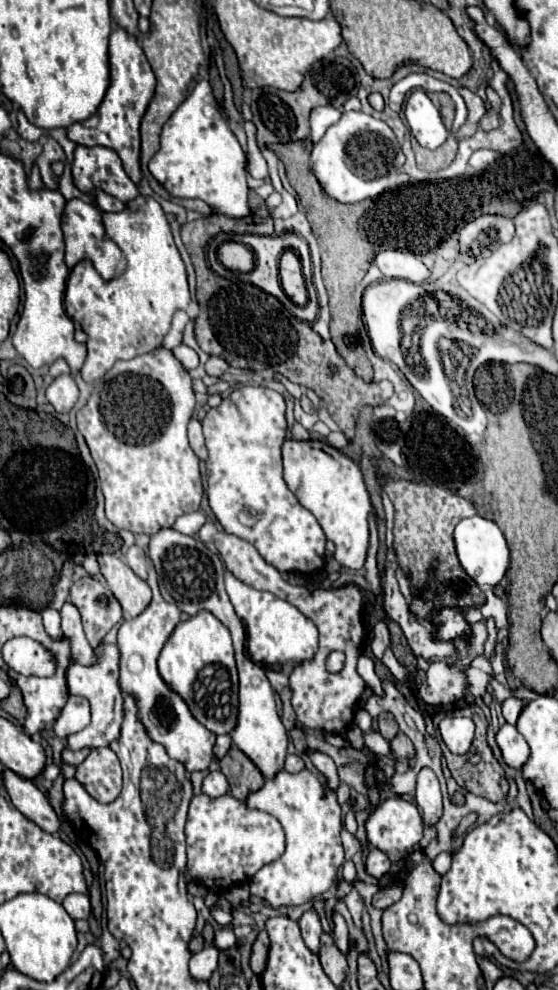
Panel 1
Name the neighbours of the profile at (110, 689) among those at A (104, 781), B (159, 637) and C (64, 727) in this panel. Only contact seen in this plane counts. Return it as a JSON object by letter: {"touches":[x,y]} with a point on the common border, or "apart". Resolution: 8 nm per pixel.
{"A":{"touches":[101,746]},"B":{"touches":[118,670]},"C":{"touches":[89,711]}}

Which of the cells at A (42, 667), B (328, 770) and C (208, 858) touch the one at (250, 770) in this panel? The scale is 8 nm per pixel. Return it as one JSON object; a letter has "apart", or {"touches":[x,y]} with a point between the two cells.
{"A":"apart","B":"apart","C":{"touches":[234,796]}}

